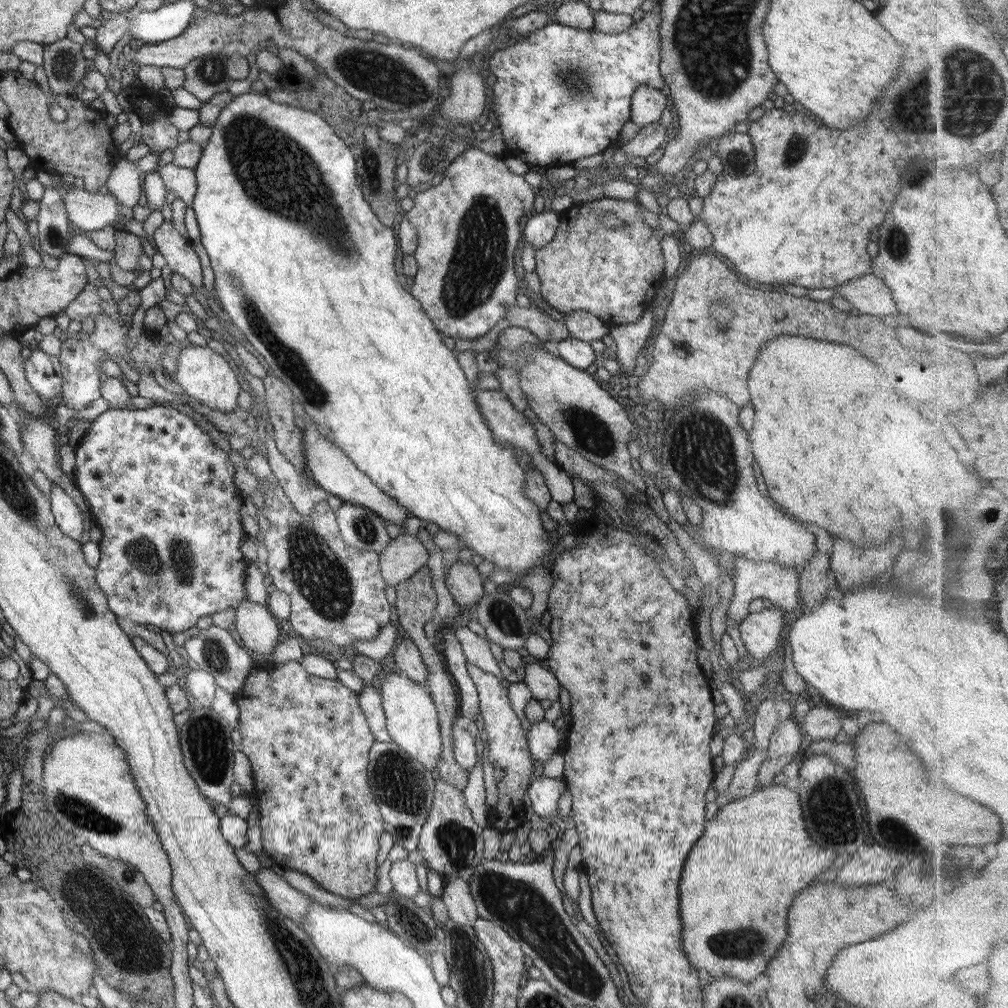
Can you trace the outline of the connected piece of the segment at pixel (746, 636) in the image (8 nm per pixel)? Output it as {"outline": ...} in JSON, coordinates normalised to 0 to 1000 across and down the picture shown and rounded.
{"outline":[[[767,599],[763,603],[758,602],[753,607],[741,608],[737,615],[733,617],[733,630],[743,651],[757,656],[763,649],[768,647],[776,637],[777,625],[781,617],[777,605]]]}

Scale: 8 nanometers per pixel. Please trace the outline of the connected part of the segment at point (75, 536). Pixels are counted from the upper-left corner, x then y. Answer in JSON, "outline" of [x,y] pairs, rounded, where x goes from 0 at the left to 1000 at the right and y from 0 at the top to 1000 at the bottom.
{"outline":[[[52,480],[51,489],[47,494],[50,508],[59,527],[66,534],[77,538],[83,528],[83,514],[70,496],[68,485],[61,485]]]}

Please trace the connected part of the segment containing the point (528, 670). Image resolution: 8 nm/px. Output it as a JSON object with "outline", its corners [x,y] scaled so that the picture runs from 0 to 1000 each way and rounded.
{"outline":[[[528,657],[520,663],[518,677],[527,686],[528,692],[535,694],[554,694],[555,681],[553,674],[545,665],[539,664],[533,657]]]}

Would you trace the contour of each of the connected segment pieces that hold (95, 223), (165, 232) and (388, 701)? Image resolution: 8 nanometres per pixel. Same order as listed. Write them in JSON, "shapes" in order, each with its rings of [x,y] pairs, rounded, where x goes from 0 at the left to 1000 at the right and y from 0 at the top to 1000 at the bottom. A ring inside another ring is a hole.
{"shapes":[[[[65,184],[59,191],[62,193],[62,201],[64,205],[65,215],[71,227],[97,229],[103,224],[112,224],[119,202],[109,190],[101,188],[98,191],[88,192],[83,187]]],[[[164,219],[160,221],[151,232],[151,236],[158,252],[165,258],[165,263],[172,271],[176,271],[178,274],[184,276],[184,278],[187,278],[191,283],[190,286],[195,287],[203,296],[204,294],[210,294],[205,293],[205,291],[201,289],[201,282],[199,280],[200,272],[196,254],[193,252],[193,249],[188,246],[188,238],[182,236],[174,226],[172,226],[170,220]]],[[[388,668],[378,674],[376,687],[383,712],[386,732],[424,765],[432,766],[438,736],[431,698],[422,682],[406,675],[400,669]]]]}

